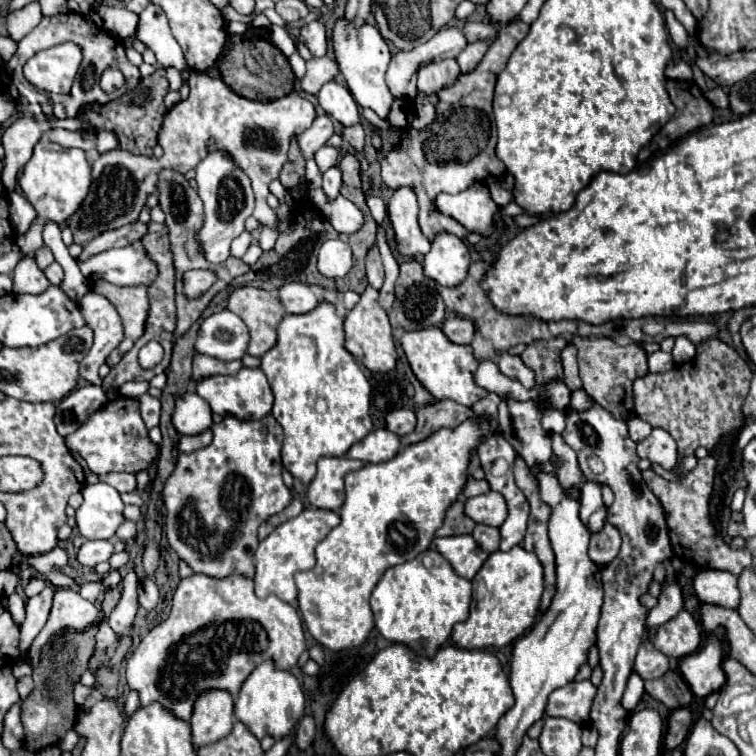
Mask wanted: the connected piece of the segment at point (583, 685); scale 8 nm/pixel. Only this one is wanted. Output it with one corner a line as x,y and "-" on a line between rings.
571,681
549,695
545,715
565,717
579,725
585,725
589,721
589,709
595,693
597,689
591,681

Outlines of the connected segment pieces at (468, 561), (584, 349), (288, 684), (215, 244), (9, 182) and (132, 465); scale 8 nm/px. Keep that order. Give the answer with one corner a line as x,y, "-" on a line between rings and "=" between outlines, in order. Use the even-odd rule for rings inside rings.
471,535
455,537
435,537
431,549
441,553
453,567
453,571
465,579
473,579
481,569
487,553
483,553
=
575,335
577,347
577,361
579,361
579,377
583,383
583,389
605,407
615,419
631,421
635,417
633,411
633,381
639,377
645,377
649,373
647,369
647,353
639,343
629,343
625,347
617,345
609,337
579,337
=
267,659
265,663
257,665
255,671
245,679
237,699
235,699
235,717
243,721
249,731
263,739
265,735
273,735
275,739
281,739
297,727
297,721
303,717
305,707
305,695
297,681
297,677
291,671
277,669
273,659
=
209,153
197,165
197,191
203,201
205,221
201,229
197,229
197,241
203,249
203,255
211,263
223,263
229,257
229,245
235,237
245,231
245,219
253,213
253,189
249,177
223,153
=
17,117
17,119
3,131
1,143
3,143
3,149
5,149
5,159
3,159
3,175
1,175
1,181
3,181
3,185
5,185
7,191
13,191
13,189
15,189
15,185
17,185
17,173
19,173
19,171
25,167
25,163
31,159
33,147
37,145
37,141
41,139
41,136
52,128
65,129
65,127
55,127
57,118
54,119
55,121
52,119
41,121
31,119
31,117
-
47,121
51,121
51,123
49,123
51,127
47,127
47,129
43,131
43,123
47,123
=
105,405
101,411
95,411
73,435
69,435
65,445
69,451
79,453
95,475
111,471
137,473
147,469
157,457
157,445
153,445
147,435
147,427
139,415
139,405

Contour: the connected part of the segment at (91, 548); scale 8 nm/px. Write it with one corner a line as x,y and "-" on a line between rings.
85,541
77,551
77,561
85,567
95,567
101,561
109,561
113,555
111,541

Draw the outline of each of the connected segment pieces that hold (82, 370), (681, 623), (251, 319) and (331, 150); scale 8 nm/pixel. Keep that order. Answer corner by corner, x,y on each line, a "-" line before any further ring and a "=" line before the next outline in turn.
91,291
79,301
79,309
85,323
95,333
95,343
91,351
79,363
79,375
91,385
102,386
103,380
99,377
99,367
105,363
109,351
113,351
123,341
121,317
105,297
=
681,611
669,623
661,625
653,637
653,645
667,657
675,659
695,653
699,649
699,643
701,643
701,629
687,611
=
252,286
237,288
229,295
227,309
239,315
249,327
249,355
261,357
275,345
277,323
285,315
277,290
266,291
=
321,147
315,153
315,159
319,159
319,165
321,165
321,173
325,173
329,167
333,167
339,161
339,155
341,155
341,149
337,149
337,147

